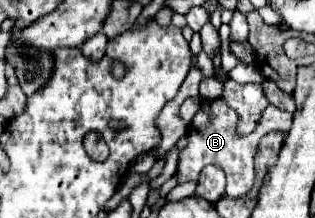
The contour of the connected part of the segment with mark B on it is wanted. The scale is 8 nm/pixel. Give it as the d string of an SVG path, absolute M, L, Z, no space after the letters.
M205 100L201 110L195 114L195 118L189 126L189 144L179 152L179 168L177 168L179 182L197 180L203 166L217 164L227 174L227 192L225 194L231 198L239 198L239 196L247 194L255 182L257 142L261 142L261 138L267 132L273 132L273 130L287 132L291 128L291 120L293 118L289 112L283 112L275 106L267 106L261 114L261 120L257 122L255 132L241 136L241 134L237 134L237 114L233 114L233 110L223 100Z

